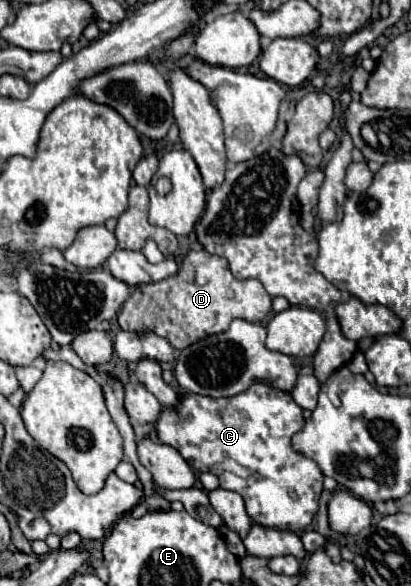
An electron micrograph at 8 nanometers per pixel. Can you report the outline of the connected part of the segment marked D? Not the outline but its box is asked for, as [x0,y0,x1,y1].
[119,251,271,351]

